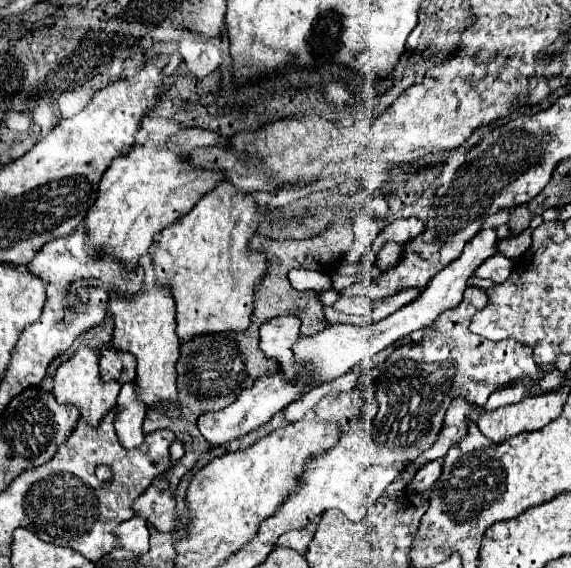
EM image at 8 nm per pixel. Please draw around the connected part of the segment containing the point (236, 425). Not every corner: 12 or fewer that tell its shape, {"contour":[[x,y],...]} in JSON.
{"contour":[[282,371],[198,419],[212,445],[244,437],[308,389]]}

